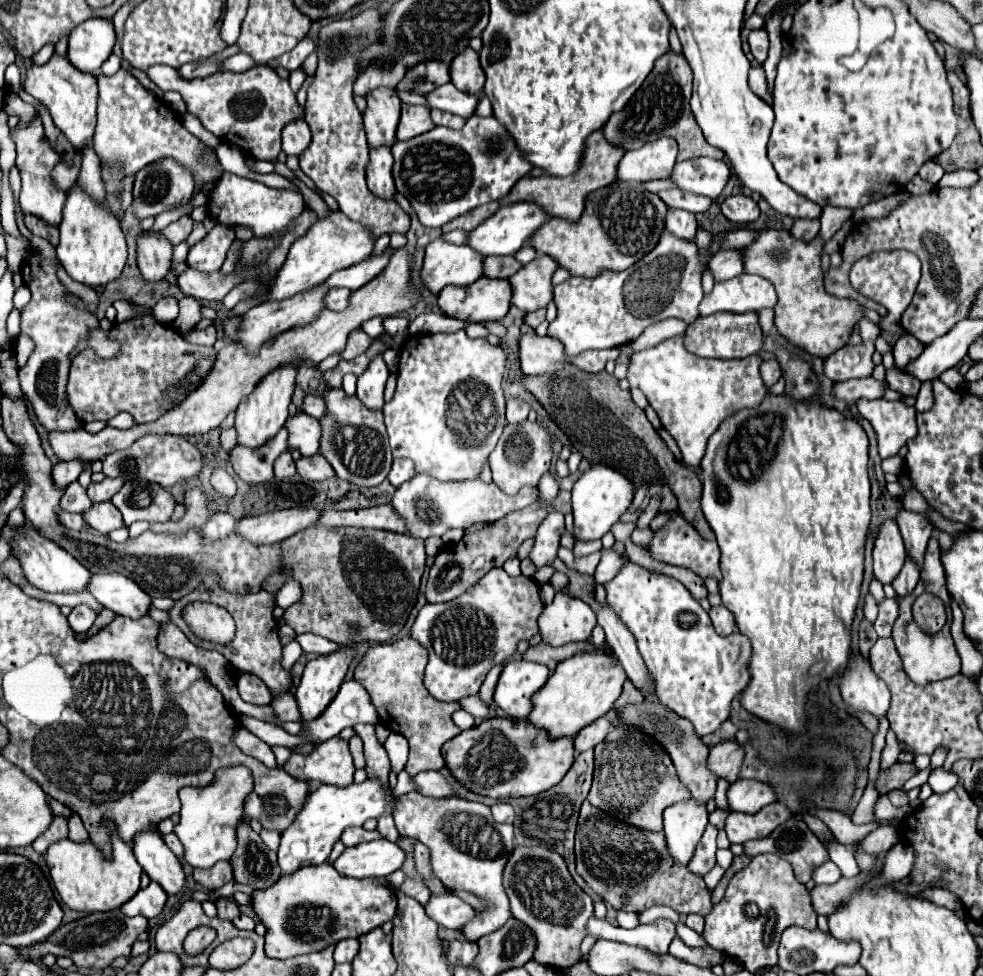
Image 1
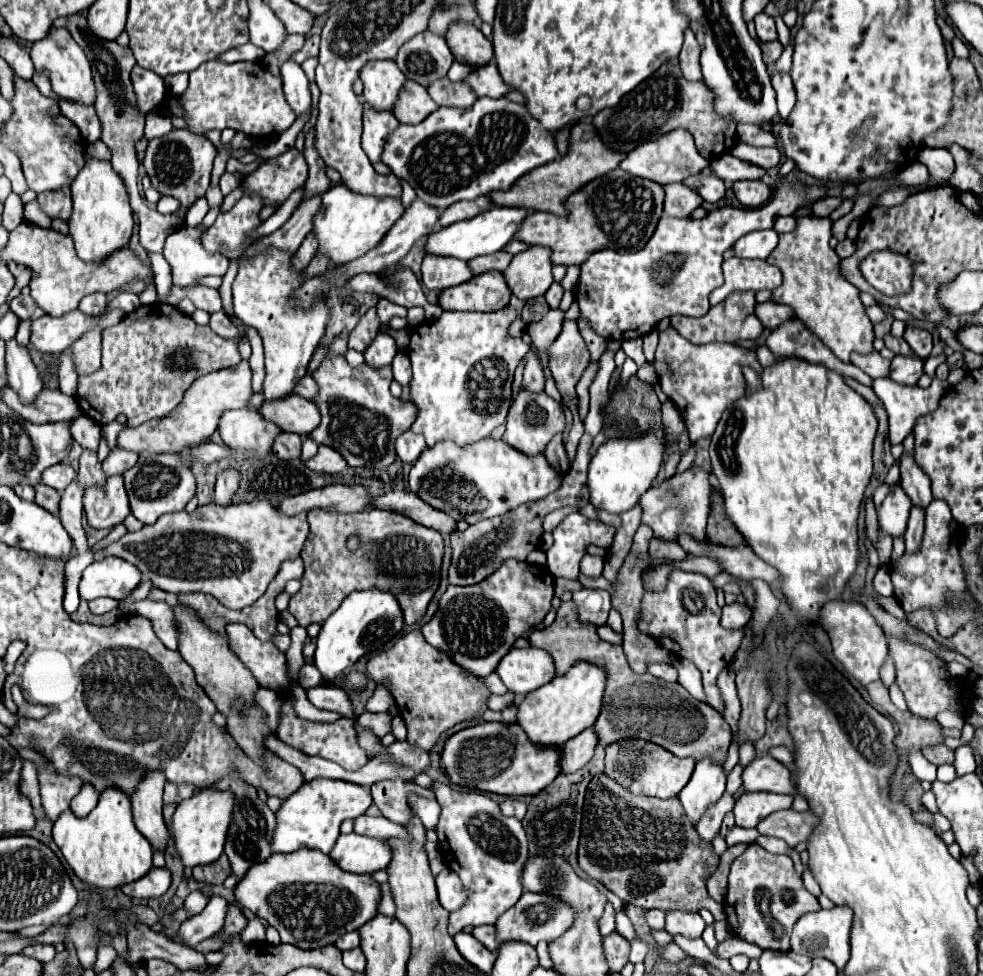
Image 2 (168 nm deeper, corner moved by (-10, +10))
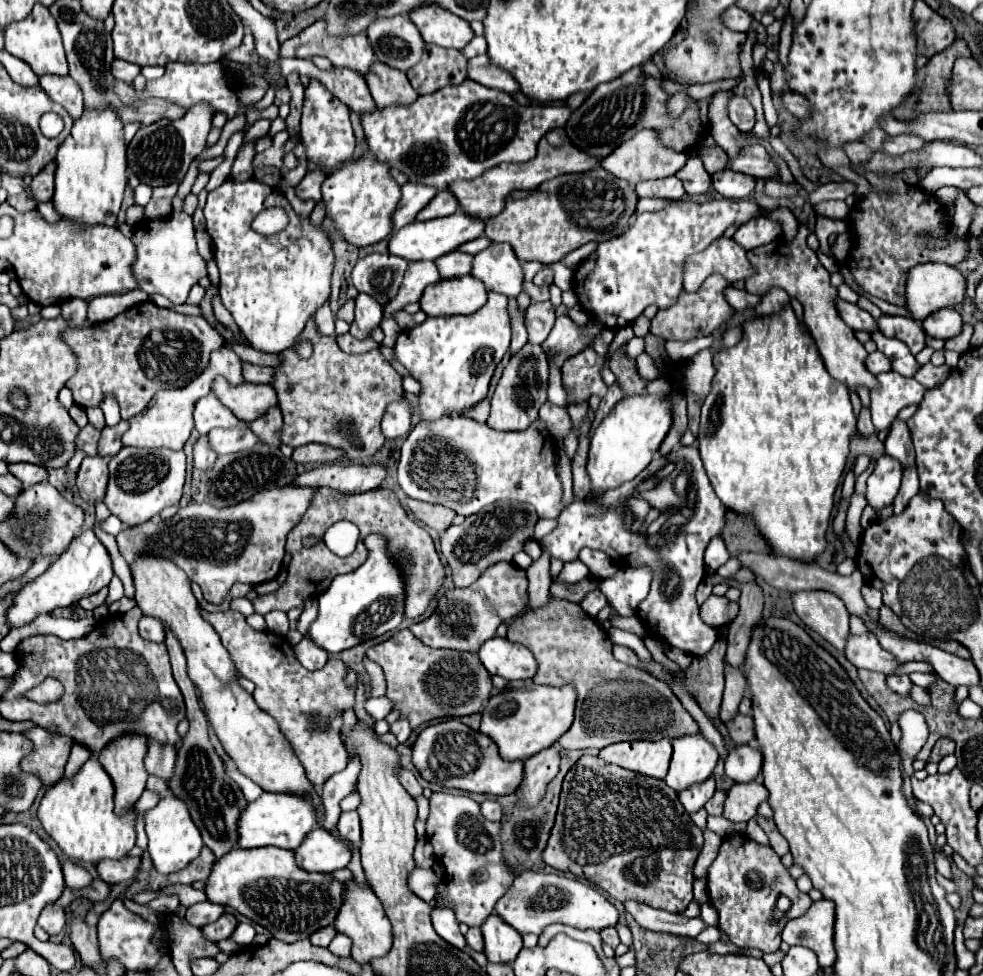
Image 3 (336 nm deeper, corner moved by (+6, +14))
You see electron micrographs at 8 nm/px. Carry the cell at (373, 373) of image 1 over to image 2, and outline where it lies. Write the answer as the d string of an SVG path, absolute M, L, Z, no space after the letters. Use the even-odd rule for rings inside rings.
M384 330L378 332L378 336L372 340L372 344L368 346L368 350L364 352L366 364L372 368L380 368L380 366L390 366L394 356L398 354L396 342L392 336L388 336Z

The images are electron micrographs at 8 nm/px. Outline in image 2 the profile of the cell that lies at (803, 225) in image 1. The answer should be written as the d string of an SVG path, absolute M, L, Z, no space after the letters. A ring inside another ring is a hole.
M830 196L820 198L820 200L816 200L816 202L812 204L812 214L818 216L818 218L830 216L830 212L832 212L834 208L838 208L840 202L842 202L842 198L830 198Z

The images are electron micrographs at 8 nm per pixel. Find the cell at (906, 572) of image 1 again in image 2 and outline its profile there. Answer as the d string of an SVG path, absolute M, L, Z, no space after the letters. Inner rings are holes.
M912 508L910 510L910 520L908 520L908 530L904 534L906 554L918 554L920 552L922 536L924 536L924 510Z

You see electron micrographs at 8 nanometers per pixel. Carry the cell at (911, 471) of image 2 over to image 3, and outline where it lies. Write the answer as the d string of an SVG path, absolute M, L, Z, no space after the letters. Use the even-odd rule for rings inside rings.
M894 420L892 422L890 434L888 434L884 446L886 446L886 454L896 458L904 468L914 464L912 438L910 438L910 430L908 430L906 422L902 422L902 420Z

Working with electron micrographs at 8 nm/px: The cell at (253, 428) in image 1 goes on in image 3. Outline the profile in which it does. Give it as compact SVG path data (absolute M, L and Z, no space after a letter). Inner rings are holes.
M254 178L244 182L226 180L208 192L204 218L220 268L222 304L232 314L248 344L254 350L270 354L295 346L301 358L309 358L312 346L307 342L296 344L296 339L304 330L306 320L314 316L330 296L334 252L328 232L322 226L310 224L310 218L300 218L284 194ZM268 206L282 206L290 216L290 224L278 234L262 236L254 232L250 224L254 216Z

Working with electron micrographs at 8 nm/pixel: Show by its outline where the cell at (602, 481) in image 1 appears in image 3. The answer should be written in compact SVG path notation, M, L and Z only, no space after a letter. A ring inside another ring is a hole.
M636 394L622 398L594 430L588 452L592 488L604 492L636 478L652 460L672 426L672 404L666 394Z

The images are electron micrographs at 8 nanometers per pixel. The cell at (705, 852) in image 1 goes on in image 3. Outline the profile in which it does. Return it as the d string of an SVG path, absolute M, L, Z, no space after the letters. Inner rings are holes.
M708 778L708 782L698 782L696 786L688 786L688 790L680 792L680 802L684 804L686 812L692 814L700 810L714 794L714 778Z

